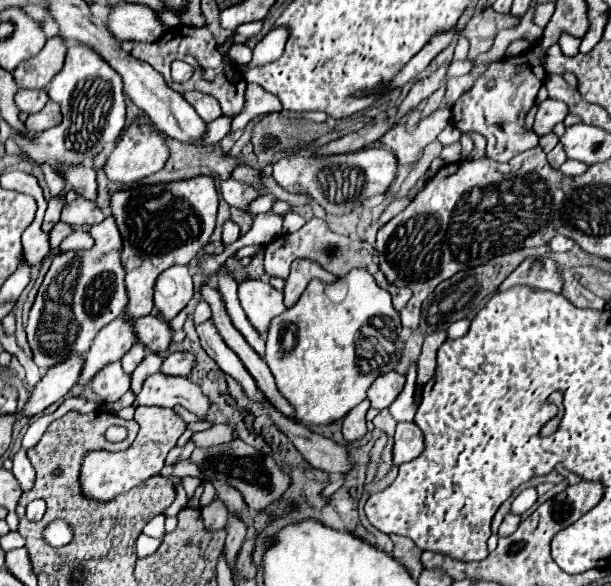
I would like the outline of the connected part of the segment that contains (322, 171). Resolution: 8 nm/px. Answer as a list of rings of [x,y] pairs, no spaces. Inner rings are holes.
[[[360,149],[336,157],[314,157],[312,153],[296,153],[278,159],[272,177],[290,193],[306,193],[320,203],[330,215],[346,215],[362,207],[362,203],[374,195],[384,195],[396,179],[398,159],[390,149]]]

